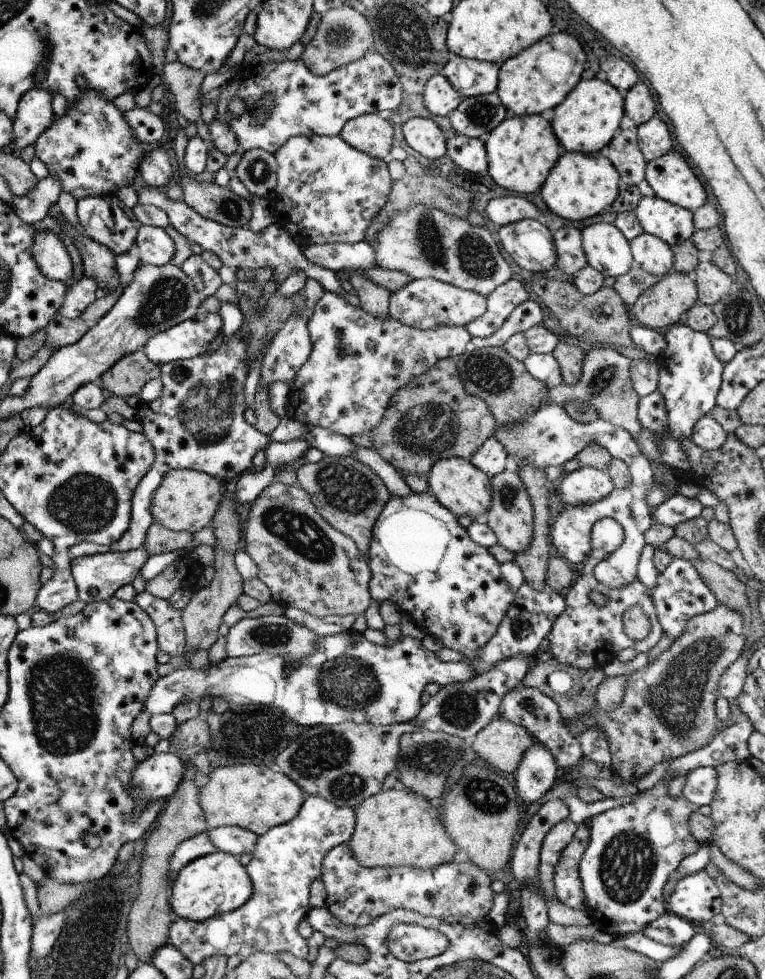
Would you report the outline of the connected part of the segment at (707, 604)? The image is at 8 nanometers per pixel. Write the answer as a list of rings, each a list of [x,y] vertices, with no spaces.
[[[675,558],[656,578],[656,586],[650,594],[658,620],[662,630],[671,640],[676,640],[684,628],[686,622],[693,616],[710,612],[719,602],[714,593],[704,584],[704,581],[691,561]]]

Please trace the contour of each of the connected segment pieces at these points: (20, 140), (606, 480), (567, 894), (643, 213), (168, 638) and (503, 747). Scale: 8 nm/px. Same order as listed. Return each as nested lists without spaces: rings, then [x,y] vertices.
[[[32,89],[22,98],[13,122],[13,148],[21,151],[34,145],[38,137],[48,130],[48,126],[52,126],[55,116],[52,97],[48,90]]]
[[[580,467],[568,473],[560,484],[560,494],[565,506],[594,504],[614,492],[615,484],[603,470]]]
[[[589,821],[578,823],[578,830],[570,844],[562,851],[558,864],[554,866],[554,888],[556,898],[574,910],[586,907],[586,896],[579,875],[580,860],[590,840]]]
[[[658,196],[642,197],[634,211],[644,233],[661,238],[671,247],[694,234],[693,212]]]
[[[147,590],[135,594],[133,601],[151,615],[152,622],[158,627],[160,650],[170,658],[184,656],[187,634],[183,625],[183,610],[172,608],[167,599],[160,599]]]
[[[494,717],[469,742],[476,756],[481,756],[486,764],[494,766],[509,777],[513,777],[518,770],[524,752],[532,744],[536,744],[535,738],[528,734],[526,728],[499,717]]]

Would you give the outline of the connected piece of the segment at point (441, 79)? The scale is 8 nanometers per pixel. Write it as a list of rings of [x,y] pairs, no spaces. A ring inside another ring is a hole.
[[[434,76],[424,88],[424,104],[430,114],[449,116],[462,102],[461,94],[450,84],[445,76]]]

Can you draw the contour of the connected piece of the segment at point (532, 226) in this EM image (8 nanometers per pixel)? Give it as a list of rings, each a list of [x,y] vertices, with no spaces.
[[[524,219],[501,226],[498,240],[520,268],[544,275],[556,266],[557,252],[553,235],[542,222]]]

